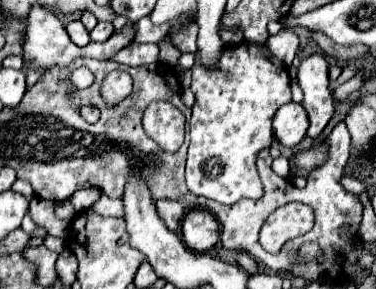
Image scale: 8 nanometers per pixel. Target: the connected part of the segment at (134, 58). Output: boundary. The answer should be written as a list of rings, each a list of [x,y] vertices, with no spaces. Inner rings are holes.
[[[128,45],[124,47],[120,53],[116,53],[112,57],[112,61],[118,61],[118,63],[126,63],[126,65],[142,65],[144,59],[146,63],[152,63],[158,59],[158,53],[160,53],[160,45]],[[148,57],[154,57],[152,61],[148,61]]]

